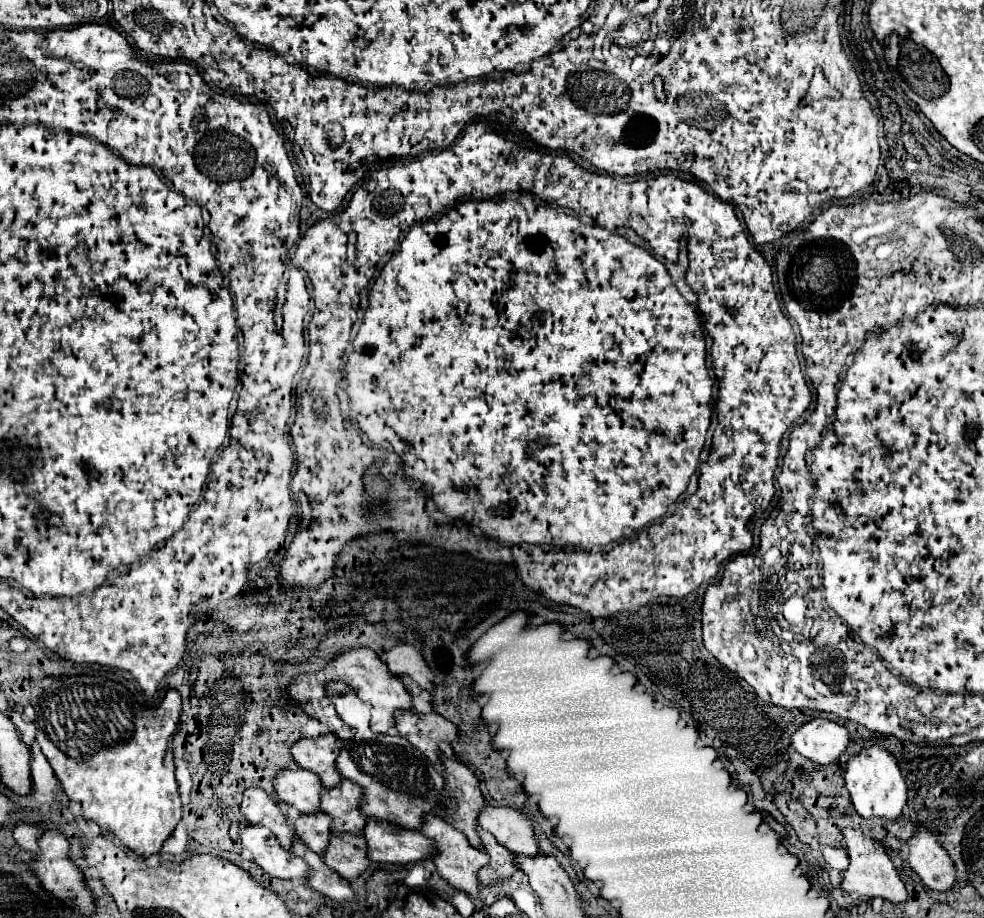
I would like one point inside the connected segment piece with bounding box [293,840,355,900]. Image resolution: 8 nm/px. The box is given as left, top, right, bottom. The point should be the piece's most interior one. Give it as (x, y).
(324, 880)

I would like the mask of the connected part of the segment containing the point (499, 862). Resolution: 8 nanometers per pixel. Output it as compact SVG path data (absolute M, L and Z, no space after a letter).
M479 828L479 834L481 834L481 840L485 844L485 852L491 858L491 864L485 870L481 870L481 874L479 874L481 884L483 886L491 886L491 884L495 884L499 880L511 878L519 870L513 864L513 858L515 858L513 852L505 850L505 846L501 846L489 832L485 832L485 830Z

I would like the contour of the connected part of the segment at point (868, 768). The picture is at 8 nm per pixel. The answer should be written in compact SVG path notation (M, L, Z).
M881 746L865 748L861 754L857 754L847 762L845 784L851 794L855 810L863 818L885 818L891 822L901 818L903 806L907 802L907 784L905 778L901 776L897 760Z

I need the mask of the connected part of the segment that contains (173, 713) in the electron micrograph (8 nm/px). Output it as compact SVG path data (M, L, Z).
M71 676L71 682L63 686L63 690L59 694L53 696L53 700L39 700L35 704L35 710L37 710L37 718L35 718L35 726L37 726L37 742L43 750L43 754L47 756L51 768L55 770L55 776L57 780L61 782L61 788L63 792L69 796L69 800L75 800L81 804L83 808L83 816L87 820L93 820L97 822L101 828L107 828L113 836L119 838L119 842L123 846L127 846L129 850L133 850L135 854L139 854L143 860L153 856L153 854L159 854L161 852L161 846L165 844L165 840L173 834L175 826L179 824L181 820L181 798L179 798L179 792L177 792L177 782L175 782L175 768L165 768L163 760L165 760L165 752L167 752L167 746L169 746L169 740L175 736L177 728L179 728L179 718L181 718L181 696L177 694L177 690L169 690L165 700L161 702L161 706L149 710L149 708L143 708L139 704L125 704L125 702L135 702L135 700L125 700L121 696L121 688L117 682L113 680L107 680L103 676Z

